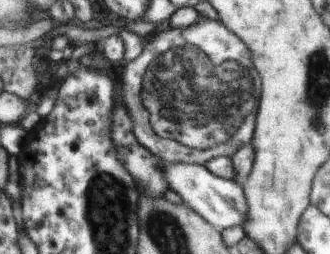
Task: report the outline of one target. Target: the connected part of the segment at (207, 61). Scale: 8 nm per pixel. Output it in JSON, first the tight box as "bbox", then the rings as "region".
{"bbox":[122,16,261,165],"region":[[[205,16],[198,17],[198,21],[184,29],[174,29],[167,25],[159,27],[158,30],[145,39],[142,53],[134,61],[123,62],[122,73],[122,101],[133,119],[133,131],[141,145],[149,149],[160,160],[168,163],[189,163],[205,165],[207,161],[218,156],[232,157],[241,149],[253,141],[254,127],[258,109],[261,107],[261,95],[258,95],[258,83],[254,83],[254,69],[252,52],[249,46],[234,32],[221,22],[221,20],[208,19]]]}

